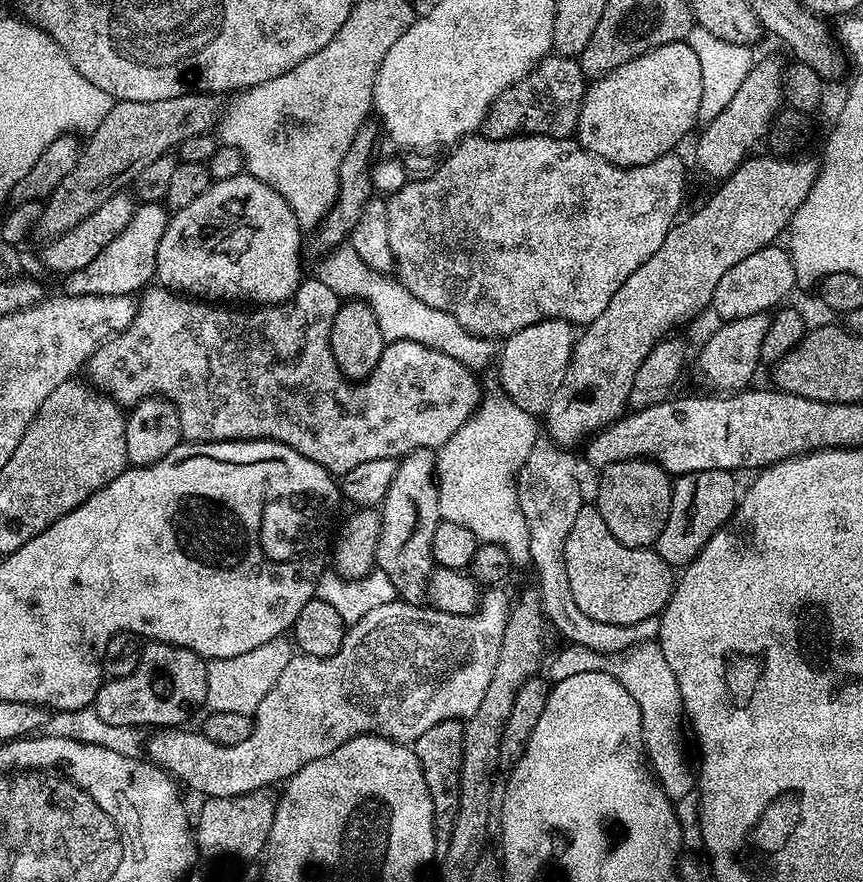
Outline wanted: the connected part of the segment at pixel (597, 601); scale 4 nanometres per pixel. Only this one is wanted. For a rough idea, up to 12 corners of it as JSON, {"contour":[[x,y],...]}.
{"contour":[[584,502],[566,535],[574,601],[598,622],[659,616],[677,582]]}

